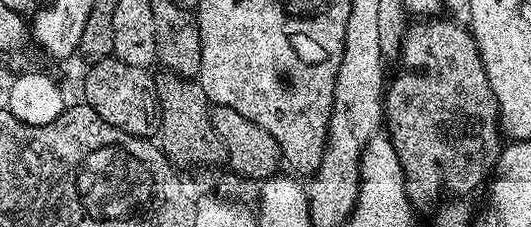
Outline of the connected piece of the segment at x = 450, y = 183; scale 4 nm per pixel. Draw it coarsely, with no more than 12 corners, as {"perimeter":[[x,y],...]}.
{"perimeter":[[406,29],[383,118],[409,205],[490,181],[501,119],[479,48]]}

